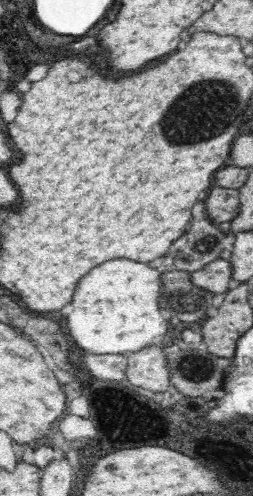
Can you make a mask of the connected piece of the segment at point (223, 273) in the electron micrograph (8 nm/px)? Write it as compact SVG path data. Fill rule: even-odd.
M216 259L202 268L189 273L191 283L212 292L214 295L225 292L232 280L232 267L229 260Z

